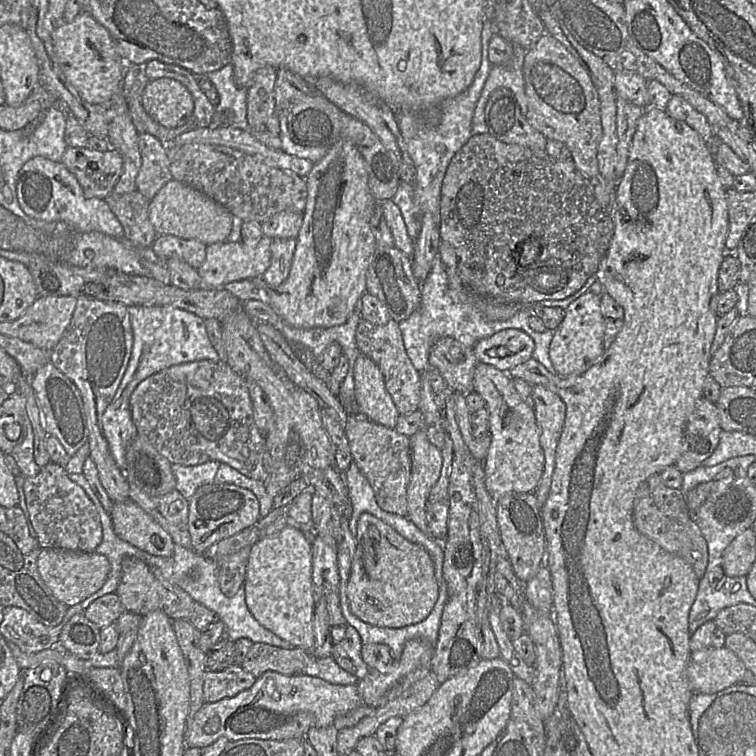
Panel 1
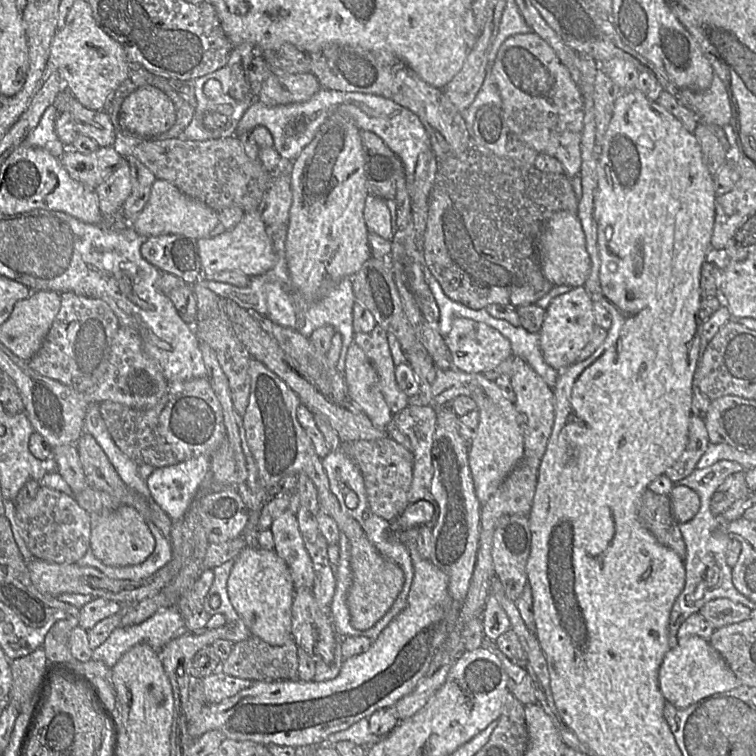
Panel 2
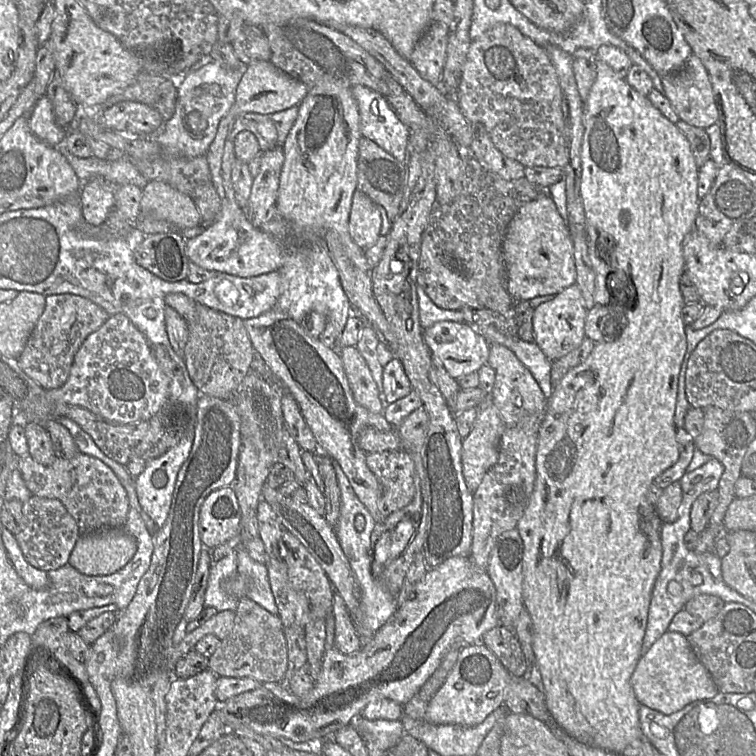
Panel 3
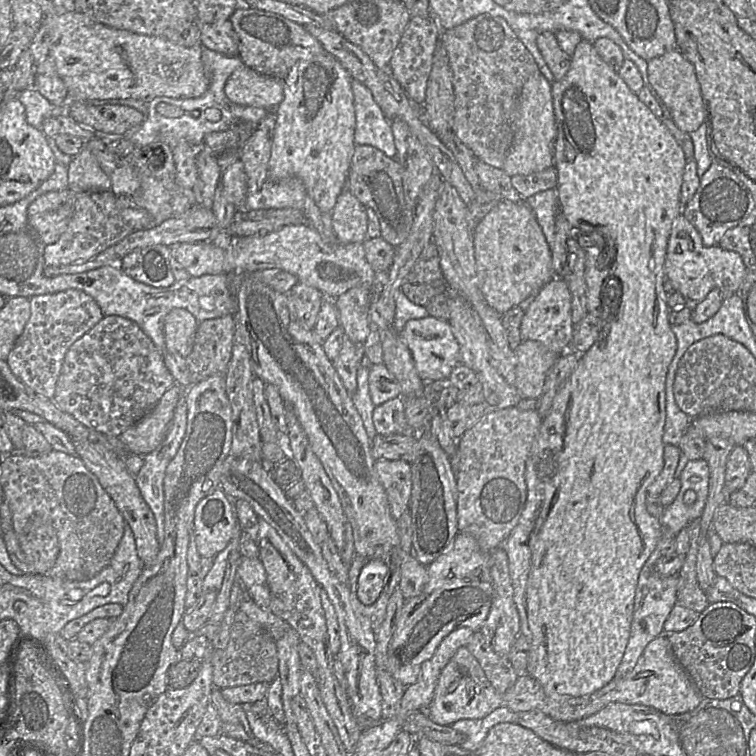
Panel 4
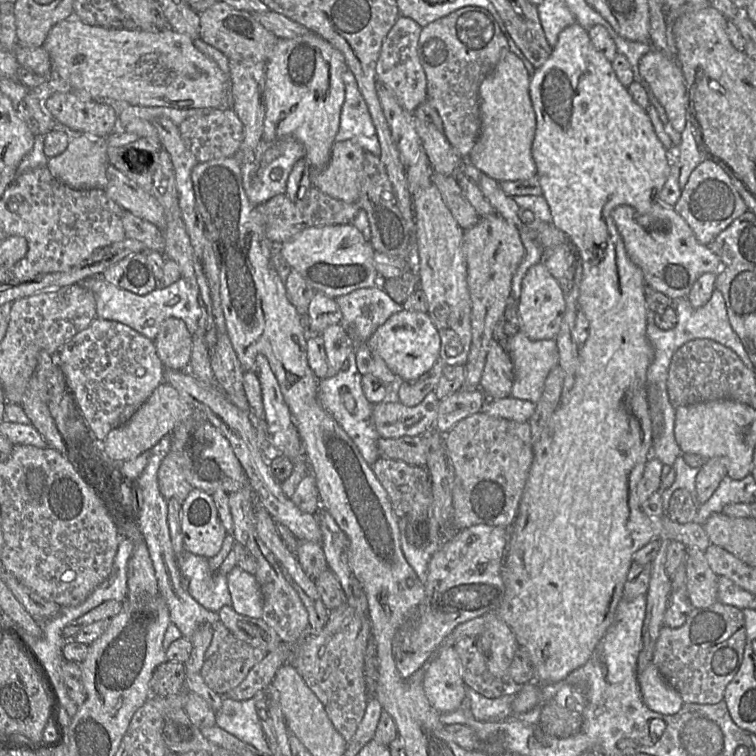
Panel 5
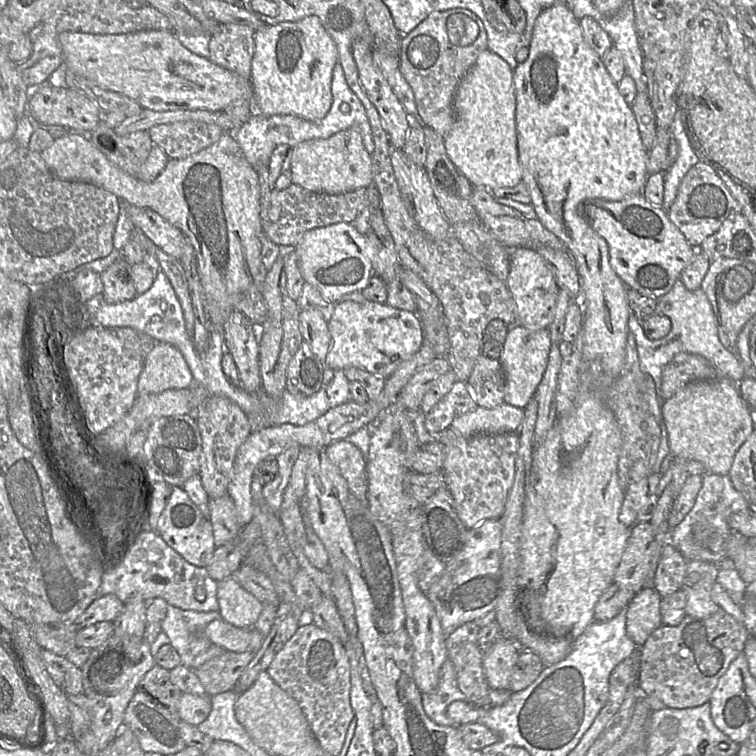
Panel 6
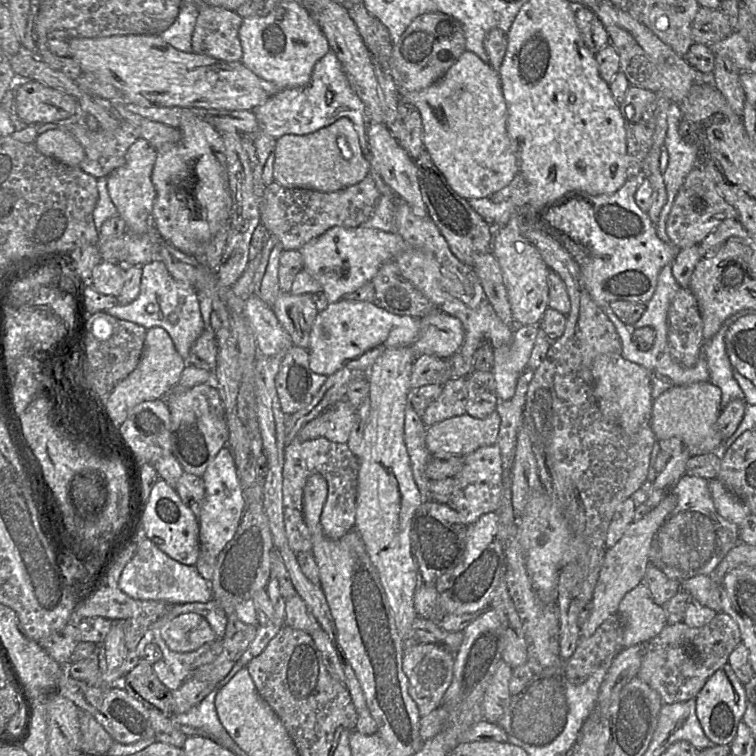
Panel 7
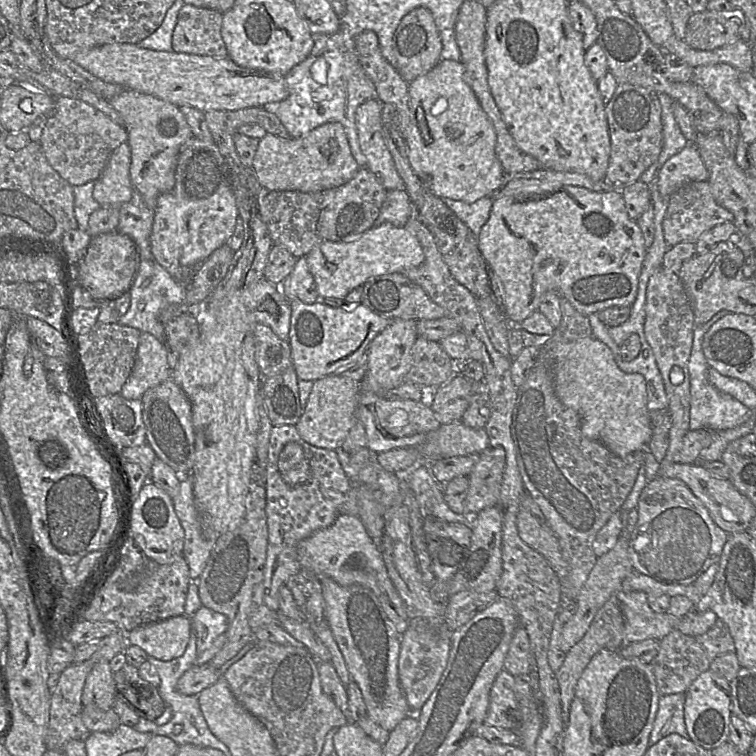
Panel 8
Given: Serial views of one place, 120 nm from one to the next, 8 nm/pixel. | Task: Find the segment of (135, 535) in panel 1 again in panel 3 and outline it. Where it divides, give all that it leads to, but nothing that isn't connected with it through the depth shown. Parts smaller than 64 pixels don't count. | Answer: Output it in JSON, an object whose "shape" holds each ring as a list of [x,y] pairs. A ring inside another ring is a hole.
{"shape":[[[124,527],[81,535],[68,564],[87,576],[107,576],[127,565],[137,551],[136,540]]]}

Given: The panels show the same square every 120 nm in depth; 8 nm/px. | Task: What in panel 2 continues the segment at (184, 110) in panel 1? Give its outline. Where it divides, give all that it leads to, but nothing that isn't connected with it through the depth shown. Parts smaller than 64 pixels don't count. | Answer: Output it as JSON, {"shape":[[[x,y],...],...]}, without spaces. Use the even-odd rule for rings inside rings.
{"shape":[[[151,85],[139,87],[128,95],[119,111],[120,129],[142,138],[154,138],[168,131],[175,121],[173,101]]]}

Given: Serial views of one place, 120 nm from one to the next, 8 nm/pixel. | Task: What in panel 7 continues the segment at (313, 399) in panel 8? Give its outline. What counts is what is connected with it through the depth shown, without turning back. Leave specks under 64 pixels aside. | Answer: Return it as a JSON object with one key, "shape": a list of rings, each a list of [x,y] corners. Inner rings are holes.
{"shape":[[[345,400],[341,401],[304,425],[297,438],[307,441],[323,437],[332,442],[346,443],[355,410]]]}

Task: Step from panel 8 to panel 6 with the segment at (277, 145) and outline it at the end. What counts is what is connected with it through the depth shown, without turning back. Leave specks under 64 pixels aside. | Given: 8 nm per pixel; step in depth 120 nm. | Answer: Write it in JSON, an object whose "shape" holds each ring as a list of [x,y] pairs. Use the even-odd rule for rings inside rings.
{"shape":[[[357,128],[339,131],[326,139],[303,141],[291,148],[289,166],[292,183],[317,193],[337,195],[372,183],[372,158]]]}

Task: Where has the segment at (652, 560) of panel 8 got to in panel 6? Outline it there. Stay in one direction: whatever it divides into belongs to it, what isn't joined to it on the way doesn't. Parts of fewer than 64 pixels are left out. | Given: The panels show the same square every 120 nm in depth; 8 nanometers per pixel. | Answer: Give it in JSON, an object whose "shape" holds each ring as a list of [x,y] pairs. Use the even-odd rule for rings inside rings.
{"shape":[[[715,473],[703,475],[702,487],[695,504],[684,519],[669,533],[669,543],[676,548],[686,561],[700,560],[719,566],[726,558],[726,544],[731,534],[728,524],[730,515],[747,510],[748,503],[733,486],[728,476]]]}

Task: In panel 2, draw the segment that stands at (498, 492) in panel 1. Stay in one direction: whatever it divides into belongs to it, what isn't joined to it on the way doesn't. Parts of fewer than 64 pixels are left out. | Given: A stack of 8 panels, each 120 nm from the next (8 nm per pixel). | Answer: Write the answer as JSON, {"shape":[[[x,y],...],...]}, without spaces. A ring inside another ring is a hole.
{"shape":[[[454,368],[438,371],[436,378],[430,384],[420,383],[419,391],[409,397],[408,406],[430,406],[433,408],[449,406],[454,398],[461,395],[473,399],[479,413],[478,427],[467,446],[474,491],[482,506],[523,459],[523,415],[518,412],[514,402],[494,381],[488,380],[482,373],[467,373]]]}

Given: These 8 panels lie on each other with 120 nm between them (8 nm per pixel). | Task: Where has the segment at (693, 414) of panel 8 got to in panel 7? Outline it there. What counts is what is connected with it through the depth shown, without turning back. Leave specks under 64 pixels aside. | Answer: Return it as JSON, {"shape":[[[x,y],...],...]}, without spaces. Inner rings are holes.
{"shape":[[[737,314],[727,319],[718,333],[706,340],[702,347],[702,356],[706,359],[709,369],[708,381],[720,388],[722,408],[732,400],[744,400],[744,394],[734,378],[734,370],[727,356],[724,342],[725,333],[735,320],[737,320]]]}

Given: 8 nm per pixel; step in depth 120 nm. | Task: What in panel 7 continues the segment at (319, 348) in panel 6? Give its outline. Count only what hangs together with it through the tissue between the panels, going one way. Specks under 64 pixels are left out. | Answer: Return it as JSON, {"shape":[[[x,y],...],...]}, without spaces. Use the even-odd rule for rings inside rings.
{"shape":[[[282,292],[271,309],[280,325],[290,335],[293,346],[308,349],[311,329],[318,313],[311,298]]]}

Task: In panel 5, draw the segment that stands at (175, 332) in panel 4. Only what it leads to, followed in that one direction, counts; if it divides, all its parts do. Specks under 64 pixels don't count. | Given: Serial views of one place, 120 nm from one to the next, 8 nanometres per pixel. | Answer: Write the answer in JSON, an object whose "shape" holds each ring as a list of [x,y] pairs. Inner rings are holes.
{"shape":[[[176,317],[166,318],[153,343],[165,367],[189,370],[192,334],[183,320]]]}

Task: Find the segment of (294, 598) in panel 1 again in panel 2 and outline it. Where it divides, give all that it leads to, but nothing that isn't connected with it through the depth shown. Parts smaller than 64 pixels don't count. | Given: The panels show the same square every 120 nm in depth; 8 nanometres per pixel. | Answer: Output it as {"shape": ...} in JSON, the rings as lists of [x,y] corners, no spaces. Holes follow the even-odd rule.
{"shape":[[[246,547],[235,559],[227,582],[230,601],[253,635],[272,646],[292,640],[292,606],[295,587],[290,569],[274,549]]]}

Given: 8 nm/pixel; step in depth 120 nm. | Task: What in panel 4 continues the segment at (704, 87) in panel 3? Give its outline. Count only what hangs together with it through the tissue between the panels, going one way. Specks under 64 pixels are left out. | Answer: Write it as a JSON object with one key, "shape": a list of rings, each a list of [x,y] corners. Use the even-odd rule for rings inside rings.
{"shape":[[[672,50],[649,60],[648,81],[667,108],[670,118],[680,130],[691,133],[705,122],[707,110],[695,67],[681,52]]]}

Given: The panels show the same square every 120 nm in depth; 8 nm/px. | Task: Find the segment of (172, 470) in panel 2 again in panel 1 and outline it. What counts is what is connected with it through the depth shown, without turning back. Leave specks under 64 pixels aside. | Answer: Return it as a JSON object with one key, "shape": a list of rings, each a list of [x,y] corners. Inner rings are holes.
{"shape":[[[210,461],[198,465],[175,466],[175,490],[190,500],[202,486],[213,481],[221,463]]]}

